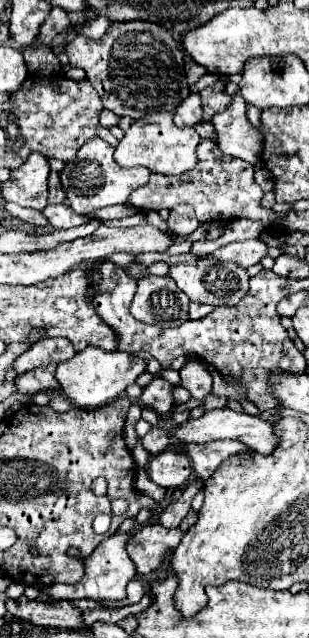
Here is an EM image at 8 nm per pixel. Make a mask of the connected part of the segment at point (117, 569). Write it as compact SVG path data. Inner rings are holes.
M114 533L110 537L106 537L96 549L94 553L84 561L86 563L86 573L82 577L82 581L78 585L52 585L52 593L50 597L60 601L60 599L66 599L66 601L72 601L72 599L98 599L98 601L104 601L104 599L126 599L126 585L136 577L136 567L126 551L126 545L130 543L130 537L132 533Z

